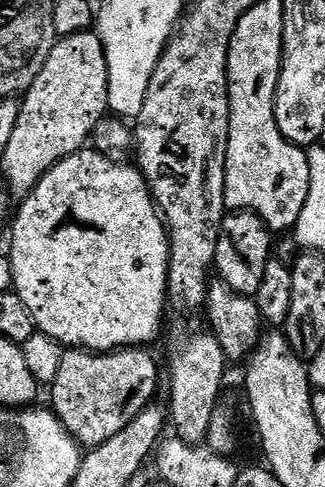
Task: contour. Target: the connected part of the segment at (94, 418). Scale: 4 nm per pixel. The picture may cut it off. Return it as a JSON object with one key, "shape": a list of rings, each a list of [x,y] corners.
{"shape":[[[144,347],[122,348],[116,352],[86,352],[84,350],[66,351],[59,365],[59,375],[51,385],[53,404],[51,410],[59,418],[62,426],[72,434],[82,449],[97,448],[103,442],[115,438],[119,430],[125,429],[148,404],[154,403],[157,392],[157,364]]]}

